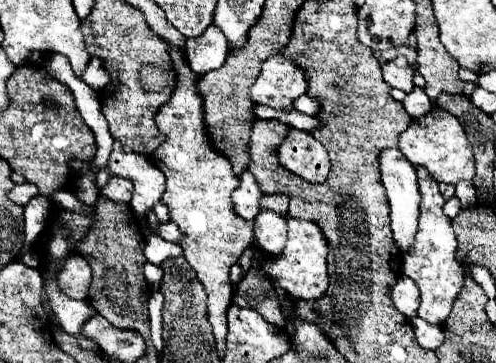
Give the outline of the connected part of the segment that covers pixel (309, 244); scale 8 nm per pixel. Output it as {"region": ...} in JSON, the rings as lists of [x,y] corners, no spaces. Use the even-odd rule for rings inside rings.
{"region":[[[289,218],[289,236],[285,250],[279,258],[267,258],[261,254],[259,248],[251,246],[255,250],[255,256],[261,260],[263,272],[273,278],[291,298],[295,300],[319,300],[329,284],[327,274],[327,240],[321,232],[321,228],[315,222]]]}

